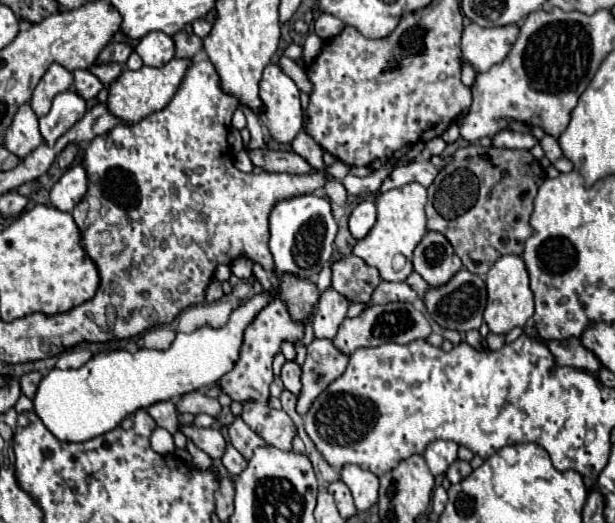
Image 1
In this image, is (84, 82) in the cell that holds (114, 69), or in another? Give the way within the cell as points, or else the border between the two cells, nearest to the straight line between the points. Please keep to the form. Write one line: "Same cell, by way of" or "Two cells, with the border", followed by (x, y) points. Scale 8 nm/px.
Two cells, with the border (89, 70), (91, 73), (93, 73), (93, 75), (96, 75), (99, 79), (101, 79), (105, 87)

